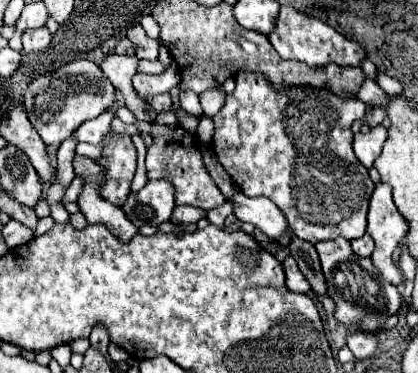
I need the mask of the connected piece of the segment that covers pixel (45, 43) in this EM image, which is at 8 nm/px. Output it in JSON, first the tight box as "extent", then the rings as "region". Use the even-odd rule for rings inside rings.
{"extent":[23,27,51,51],"region":[[[47,27],[31,29],[23,33],[23,51],[45,51],[51,43],[51,33]]]}

